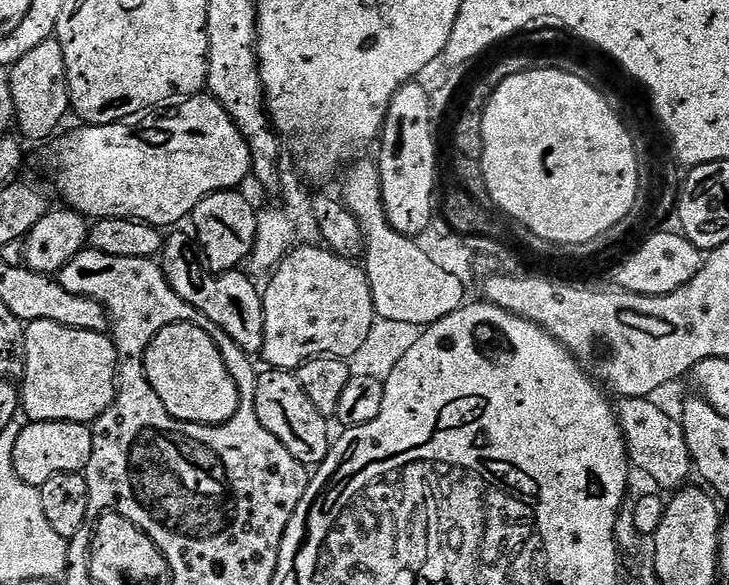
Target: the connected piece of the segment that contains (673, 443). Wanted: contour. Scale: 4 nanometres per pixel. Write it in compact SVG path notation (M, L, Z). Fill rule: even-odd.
M629 396L618 404L618 415L624 429L624 438L628 441L628 459L631 467L645 472L660 488L680 490L693 479L694 469L690 450L686 446L686 434L679 419L664 408L656 405L657 401L642 396Z

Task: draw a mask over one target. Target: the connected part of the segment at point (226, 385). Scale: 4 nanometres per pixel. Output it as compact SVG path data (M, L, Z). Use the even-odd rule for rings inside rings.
M172 323L163 327L154 336L144 355L144 373L154 388L158 398L162 399L163 408L178 421L190 421L192 424L222 424L231 421L240 408L240 391L226 369L220 348L213 339L196 324Z

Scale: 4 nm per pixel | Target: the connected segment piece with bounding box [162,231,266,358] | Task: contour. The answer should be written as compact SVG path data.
M175 232L171 233L173 236L169 235L165 239L162 249L164 276L170 282L174 294L178 294L178 298L190 302L190 306L194 306L194 310L206 314L206 318L210 318L210 322L218 322L218 326L222 326L222 330L226 330L226 334L230 334L230 338L234 338L234 342L247 356L259 357L264 351L266 342L266 318L264 317L264 297L261 289L259 287L256 289L255 282L250 277L243 276L243 271L240 270L221 272L215 276L212 269L208 267L197 241L189 233L188 237L184 232Z

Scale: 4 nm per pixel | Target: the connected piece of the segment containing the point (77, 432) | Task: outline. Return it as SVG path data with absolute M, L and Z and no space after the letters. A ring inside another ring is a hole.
M38 420L25 423L25 428L10 445L12 465L18 470L18 478L35 488L41 488L54 474L83 473L92 453L92 430L87 424L75 424L67 420Z

